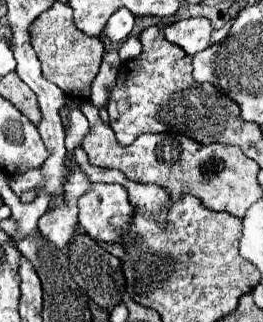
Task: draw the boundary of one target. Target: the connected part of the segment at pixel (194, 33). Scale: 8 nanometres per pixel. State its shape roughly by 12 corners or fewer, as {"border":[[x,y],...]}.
{"border":[[189,17],[163,29],[195,55],[211,45],[211,21]]}

